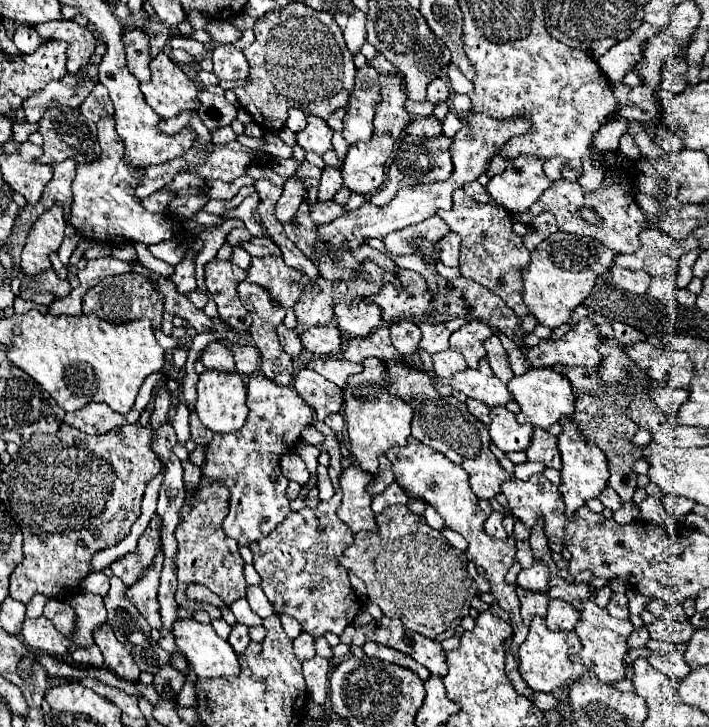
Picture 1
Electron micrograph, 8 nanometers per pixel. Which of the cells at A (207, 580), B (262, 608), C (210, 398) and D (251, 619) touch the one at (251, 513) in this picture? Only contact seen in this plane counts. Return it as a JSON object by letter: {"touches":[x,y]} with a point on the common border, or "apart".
{"A":{"touches":[227,509]},"B":"apart","C":{"touches":[246,416]},"D":"apart"}

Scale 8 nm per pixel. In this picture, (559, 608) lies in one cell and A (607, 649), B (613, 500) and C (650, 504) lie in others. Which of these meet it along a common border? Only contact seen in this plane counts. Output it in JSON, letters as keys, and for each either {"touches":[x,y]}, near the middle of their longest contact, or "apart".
{"A":{"touches":[577,621]},"B":"apart","C":"apart"}

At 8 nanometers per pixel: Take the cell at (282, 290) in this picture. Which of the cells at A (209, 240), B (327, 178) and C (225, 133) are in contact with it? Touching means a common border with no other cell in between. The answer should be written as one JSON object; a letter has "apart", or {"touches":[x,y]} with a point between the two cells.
{"A":"apart","B":"apart","C":"apart"}

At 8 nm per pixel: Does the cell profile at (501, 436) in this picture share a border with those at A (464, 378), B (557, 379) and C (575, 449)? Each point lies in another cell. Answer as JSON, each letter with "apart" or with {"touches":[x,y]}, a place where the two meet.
{"A":{"touches":[499,405]},"B":{"touches":[523,423]},"C":"apart"}

